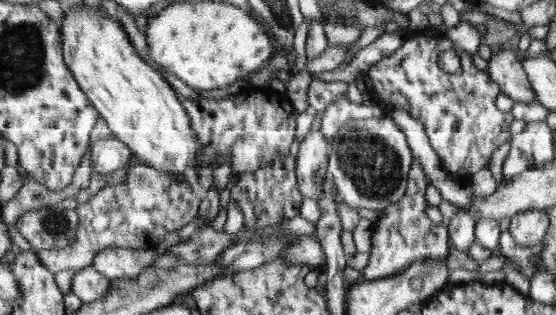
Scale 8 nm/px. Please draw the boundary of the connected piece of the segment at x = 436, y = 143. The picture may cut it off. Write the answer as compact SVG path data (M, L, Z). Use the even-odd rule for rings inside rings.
M432 30L429 32L420 32L419 35L412 36L411 38L405 40L400 48L398 48L393 54L377 61L375 64L371 65L369 70L365 72L368 74L368 77L373 81L373 88L371 90L373 98L378 105L387 109L402 109L413 118L417 119L417 121L421 122L425 126L425 130L427 131L428 137L430 138L430 143L433 145L433 148L437 151L437 154L440 156L442 166L449 173L451 173L454 177L460 179L460 181L466 181L471 176L473 176L476 172L480 170L487 169L489 164L491 164L491 156L495 154L495 150L497 148L501 148L505 142L510 142L511 130L509 130L509 125L512 122L512 116L510 113L503 113L497 107L497 99L498 96L502 93L500 89L499 83L495 82L494 79L490 77L489 74L483 72L483 70L479 70L475 64L473 64L473 58L471 58L472 54L467 50L461 49L455 45L455 43L451 42L451 40L447 38L441 37L441 32L433 32ZM447 50L455 50L460 58L461 65L459 67L459 71L449 74L449 72L445 72L441 66L439 66L439 56L443 54L443 52L447 52Z

